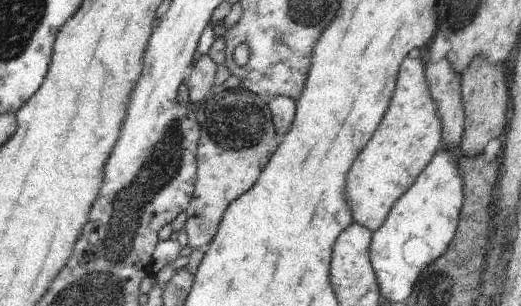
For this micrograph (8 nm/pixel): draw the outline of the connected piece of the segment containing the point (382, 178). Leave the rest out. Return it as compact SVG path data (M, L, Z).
M406 57L400 65L396 88L382 122L364 151L352 163L346 177L346 199L354 222L370 232L377 231L396 201L414 185L436 151L442 147L441 141L442 123L430 95L425 63Z

